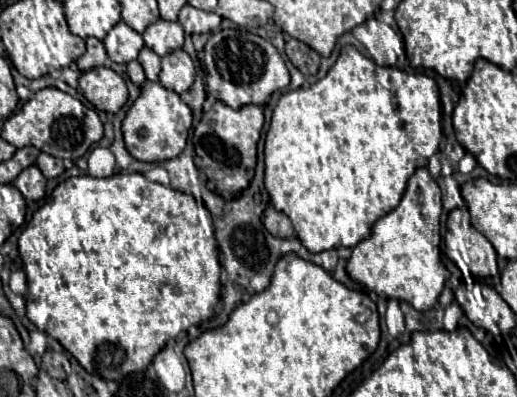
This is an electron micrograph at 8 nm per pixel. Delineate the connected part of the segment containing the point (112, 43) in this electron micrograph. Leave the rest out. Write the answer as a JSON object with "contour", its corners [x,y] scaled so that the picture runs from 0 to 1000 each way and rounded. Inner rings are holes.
{"contour":[[[230,53],[199,98],[211,149],[222,159],[250,159],[265,149],[269,128],[277,123],[277,93],[253,73],[242,53]]]}

